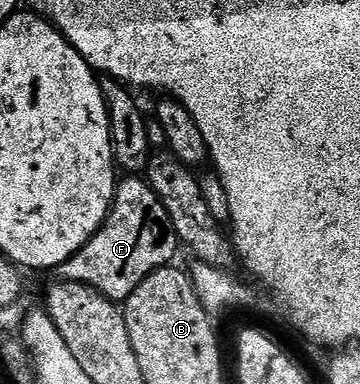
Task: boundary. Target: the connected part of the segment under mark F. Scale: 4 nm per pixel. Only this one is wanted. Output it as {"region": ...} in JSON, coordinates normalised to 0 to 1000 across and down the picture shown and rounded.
{"region":[[[350,461],[325,479],[317,495],[317,523],[297,555],[283,591],[217,656],[167,698],[169,724],[197,737],[231,737],[275,758],[311,786],[339,794],[375,753],[433,701],[475,693],[486,682],[483,661],[500,651],[489,596],[469,570],[467,549],[439,518],[408,469],[394,461]]]}

